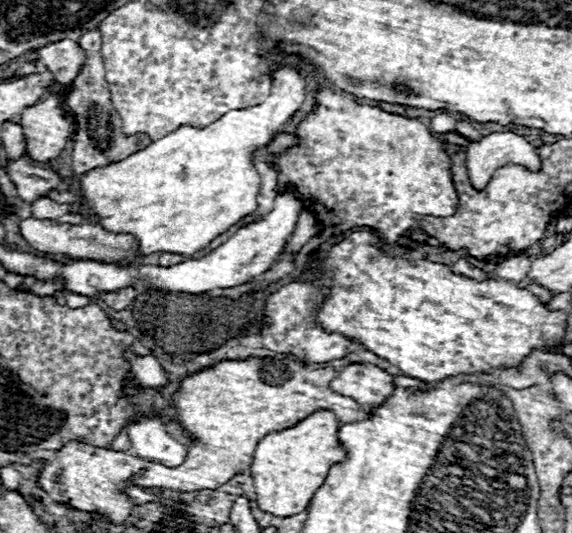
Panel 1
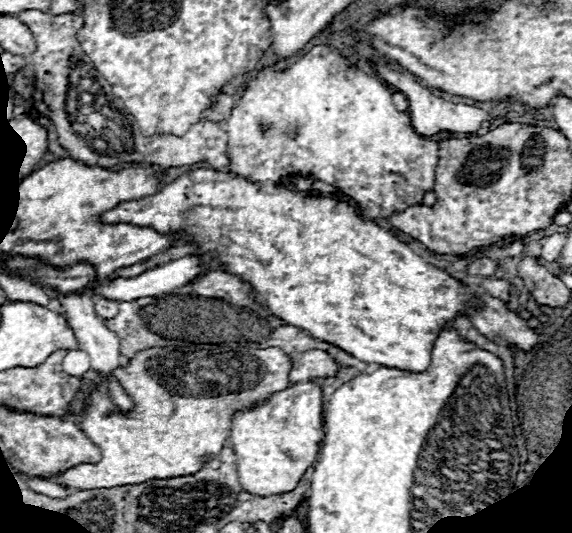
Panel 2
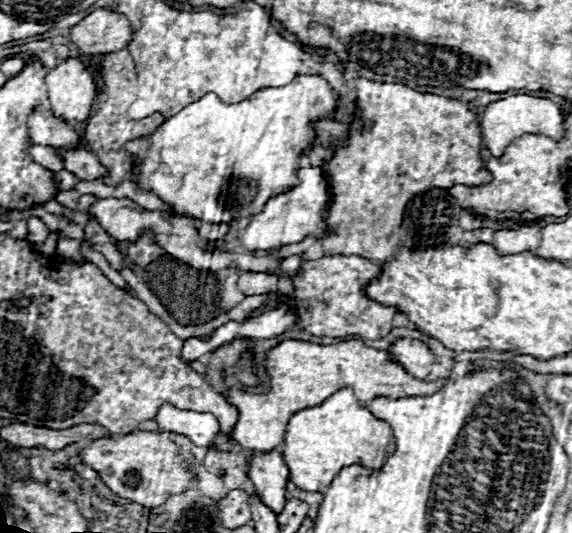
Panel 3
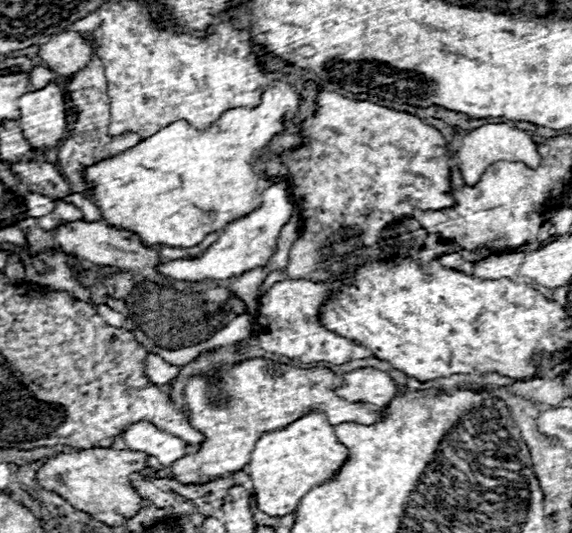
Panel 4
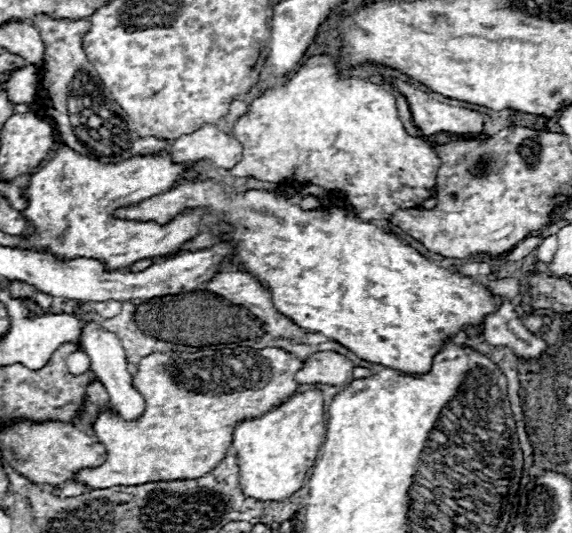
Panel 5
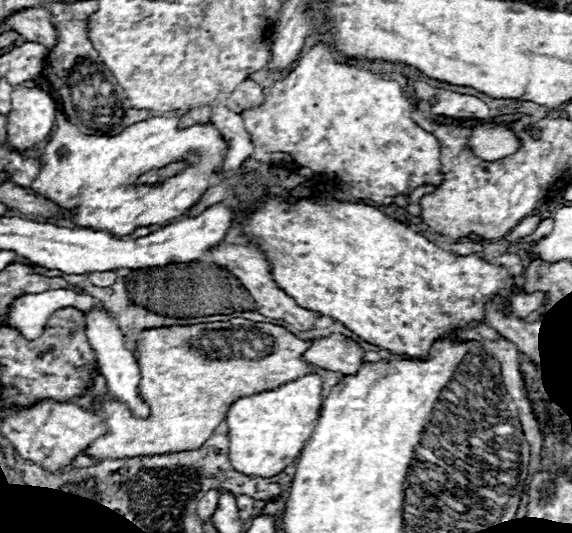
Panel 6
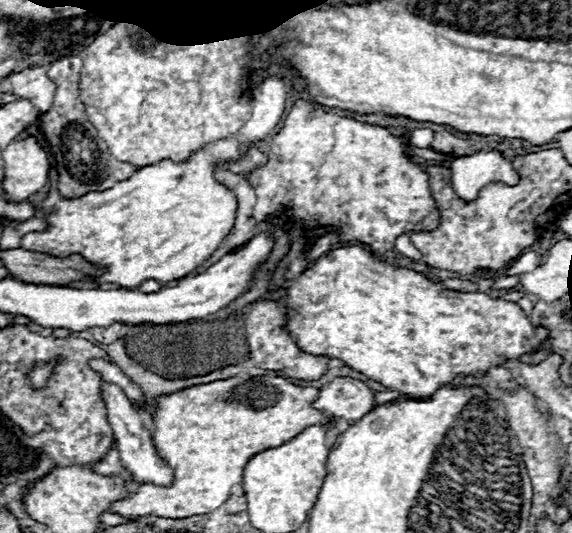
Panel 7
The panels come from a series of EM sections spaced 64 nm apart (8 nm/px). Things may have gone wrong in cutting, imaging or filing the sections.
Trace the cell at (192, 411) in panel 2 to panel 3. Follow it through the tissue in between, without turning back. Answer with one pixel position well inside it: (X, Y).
(304, 376)

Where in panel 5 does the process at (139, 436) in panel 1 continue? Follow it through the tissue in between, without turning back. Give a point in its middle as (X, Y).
(108, 358)

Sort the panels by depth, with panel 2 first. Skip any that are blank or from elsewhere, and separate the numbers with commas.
2, 5, 6, 7, 1, 4, 3

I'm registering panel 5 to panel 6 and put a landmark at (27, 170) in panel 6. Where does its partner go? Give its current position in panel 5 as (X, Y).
(24, 195)

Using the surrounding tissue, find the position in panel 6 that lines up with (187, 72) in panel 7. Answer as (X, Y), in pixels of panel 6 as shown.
(209, 16)

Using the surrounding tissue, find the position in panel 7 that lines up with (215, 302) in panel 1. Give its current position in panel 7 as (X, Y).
(204, 327)

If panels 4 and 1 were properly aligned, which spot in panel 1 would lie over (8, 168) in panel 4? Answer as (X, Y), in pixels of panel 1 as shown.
(15, 173)

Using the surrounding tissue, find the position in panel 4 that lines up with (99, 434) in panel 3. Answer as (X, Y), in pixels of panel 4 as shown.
(68, 456)

